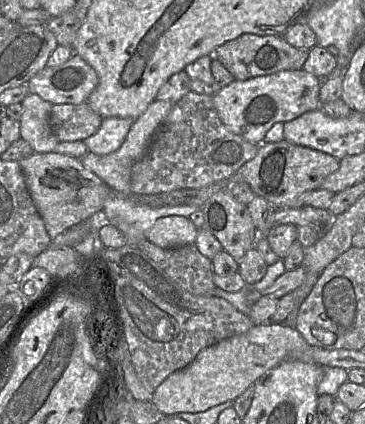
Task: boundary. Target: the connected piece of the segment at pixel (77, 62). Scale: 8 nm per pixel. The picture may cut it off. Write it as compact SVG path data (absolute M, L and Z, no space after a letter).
M73 54L65 63L55 67L45 67L27 83L32 94L39 95L52 105L81 104L89 98L98 84L98 75L82 57Z

